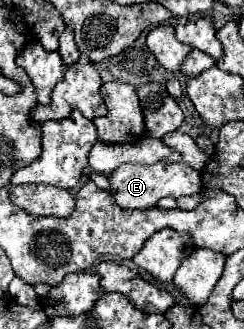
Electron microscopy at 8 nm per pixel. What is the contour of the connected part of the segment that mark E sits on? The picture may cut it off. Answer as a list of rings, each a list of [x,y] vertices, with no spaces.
[[[157,162],[153,166],[141,166],[141,164],[123,164],[109,176],[111,182],[111,196],[115,198],[117,206],[123,210],[149,210],[155,208],[157,202],[165,196],[191,196],[201,192],[201,172],[193,170],[187,164],[169,164],[169,162]]]

